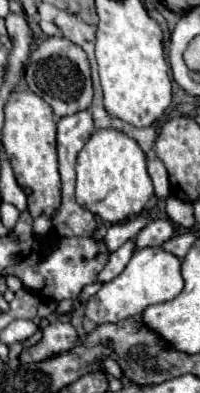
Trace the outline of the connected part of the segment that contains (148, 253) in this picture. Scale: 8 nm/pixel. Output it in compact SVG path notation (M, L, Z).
M159 246L157 248L141 248L141 250L135 250L129 264L117 278L103 284L99 288L99 292L89 298L85 316L91 318L95 324L135 318L151 304L163 304L163 302L173 300L181 290L183 290L181 258L173 256L171 252L165 252Z

